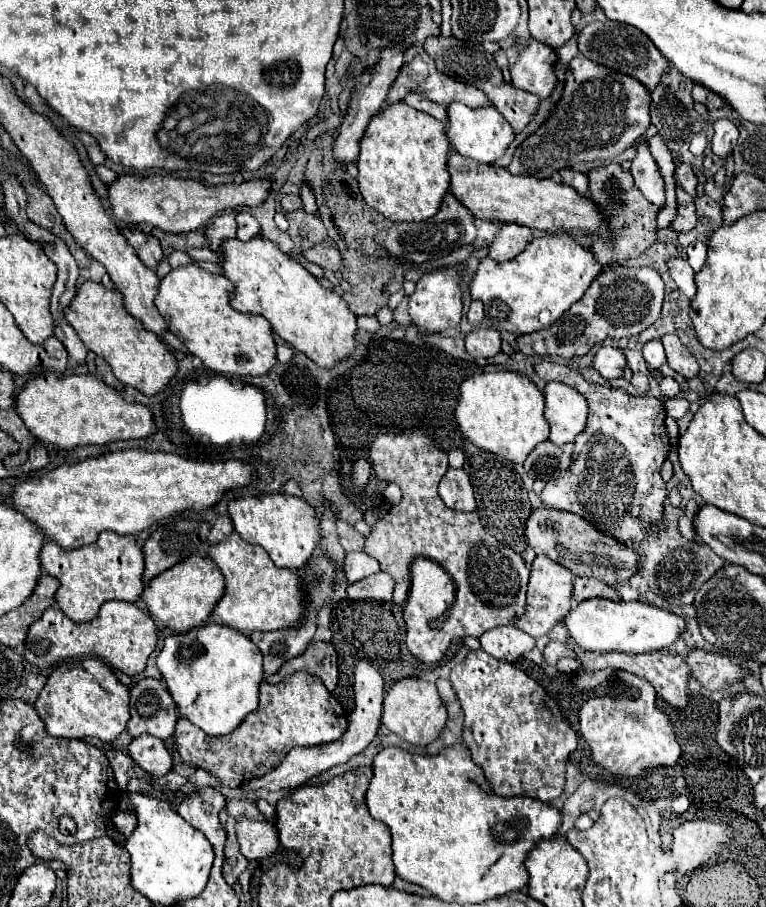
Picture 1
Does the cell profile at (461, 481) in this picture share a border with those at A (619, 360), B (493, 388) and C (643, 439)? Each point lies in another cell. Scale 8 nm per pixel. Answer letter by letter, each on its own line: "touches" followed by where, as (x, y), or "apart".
A: apart
B: apart
C: apart

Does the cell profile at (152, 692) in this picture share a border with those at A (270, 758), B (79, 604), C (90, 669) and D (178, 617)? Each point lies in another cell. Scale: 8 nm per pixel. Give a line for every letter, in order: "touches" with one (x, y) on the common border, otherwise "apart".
A: touches (175, 726)
B: apart
C: touches (128, 708)
D: apart

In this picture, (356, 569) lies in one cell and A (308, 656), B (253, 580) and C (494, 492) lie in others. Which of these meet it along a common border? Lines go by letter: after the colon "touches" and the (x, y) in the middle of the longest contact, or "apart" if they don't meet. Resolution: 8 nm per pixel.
A: apart
B: apart
C: apart

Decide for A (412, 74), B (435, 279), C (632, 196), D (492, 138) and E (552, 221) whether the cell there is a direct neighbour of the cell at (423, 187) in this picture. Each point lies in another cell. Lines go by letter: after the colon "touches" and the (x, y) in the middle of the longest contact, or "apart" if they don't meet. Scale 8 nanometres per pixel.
A: touches (394, 102)
B: apart
C: apart
D: touches (447, 136)
E: touches (447, 169)

